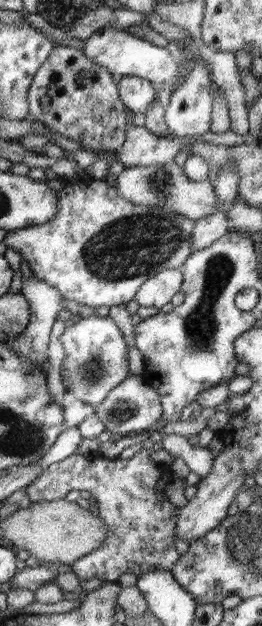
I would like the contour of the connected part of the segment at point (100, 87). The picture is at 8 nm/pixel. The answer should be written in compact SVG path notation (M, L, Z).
M60 45L55 46L46 63L35 74L35 81L28 97L30 115L33 119L42 121L55 133L60 133L72 141L80 142L82 147L94 151L118 152L127 139L126 114L129 109L120 99L118 84L108 69L88 58L83 50Z

